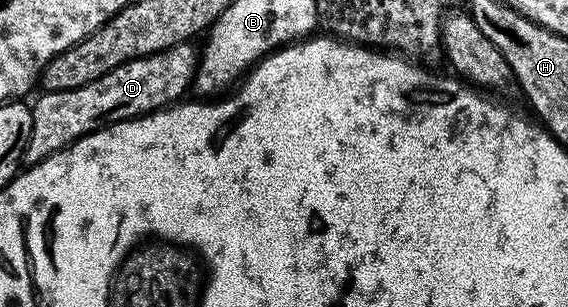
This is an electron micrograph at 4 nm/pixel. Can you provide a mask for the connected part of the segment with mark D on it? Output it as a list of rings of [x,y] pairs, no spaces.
[[[180,42],[169,50],[160,50],[158,54],[149,54],[146,58],[136,58],[130,62],[119,64],[119,68],[111,68],[99,80],[91,80],[91,84],[83,84],[83,88],[71,88],[67,92],[45,92],[37,103],[32,103],[33,127],[31,136],[25,145],[23,162],[26,167],[34,166],[47,156],[59,152],[64,146],[70,146],[75,140],[87,136],[91,132],[101,130],[112,122],[125,122],[129,118],[139,118],[142,114],[151,114],[154,110],[163,110],[186,97],[185,89],[193,86],[193,75],[197,72],[199,54],[192,50],[189,42]]]

